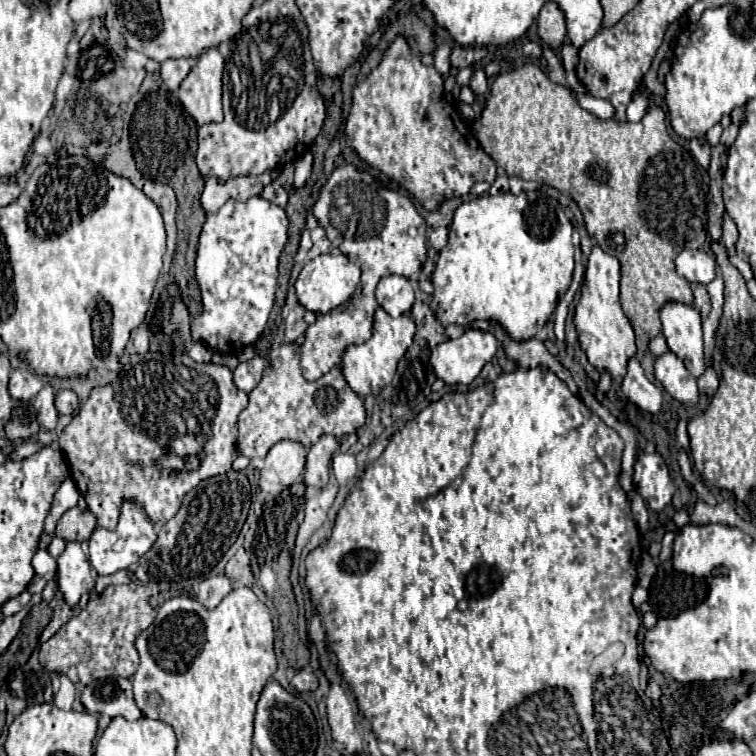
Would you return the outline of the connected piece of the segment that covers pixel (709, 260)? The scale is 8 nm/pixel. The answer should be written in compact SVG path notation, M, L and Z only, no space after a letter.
M683 249L675 259L677 273L691 283L707 285L715 279L715 255L703 249Z

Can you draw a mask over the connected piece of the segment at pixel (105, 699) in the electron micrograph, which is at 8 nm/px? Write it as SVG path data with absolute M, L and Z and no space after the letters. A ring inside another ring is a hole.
M103 679L93 681L81 691L81 703L85 709L95 715L109 715L109 717L125 717L127 721L137 721L141 711L133 699L131 681L129 679Z

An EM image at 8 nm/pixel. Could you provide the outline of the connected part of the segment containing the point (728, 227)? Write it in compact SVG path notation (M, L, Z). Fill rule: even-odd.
M723 215L723 245L727 249L735 249L735 241L737 241L737 225L733 223L733 219L729 215Z

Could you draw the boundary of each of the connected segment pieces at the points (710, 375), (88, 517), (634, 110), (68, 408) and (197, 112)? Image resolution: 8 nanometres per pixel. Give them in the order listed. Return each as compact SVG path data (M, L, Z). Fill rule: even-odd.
M709 361L709 369L699 377L699 389L701 389L701 393L705 393L705 395L711 397L717 391L717 385L719 385L717 373L713 369L713 363Z
M73 507L61 515L55 535L65 541L81 541L83 543L83 541L89 541L95 525L97 525L97 521L95 521L93 513Z
M642 86L641 89L634 94L630 105L627 107L627 121L640 121L647 111L649 101L649 91L646 87Z
M61 389L55 395L55 407L59 415L71 415L77 409L77 395L69 389Z
M213 47L199 55L197 63L177 91L179 103L197 121L197 125L219 123L223 119L221 75L223 57Z

